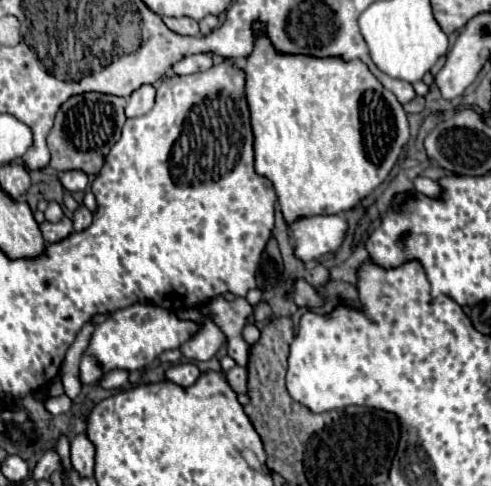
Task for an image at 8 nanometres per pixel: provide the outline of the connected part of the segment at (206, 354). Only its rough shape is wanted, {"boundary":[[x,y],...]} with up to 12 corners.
{"boundary":[[195,308],[181,310],[181,320],[199,330],[181,352],[189,360],[209,360],[225,344],[211,318]]}

